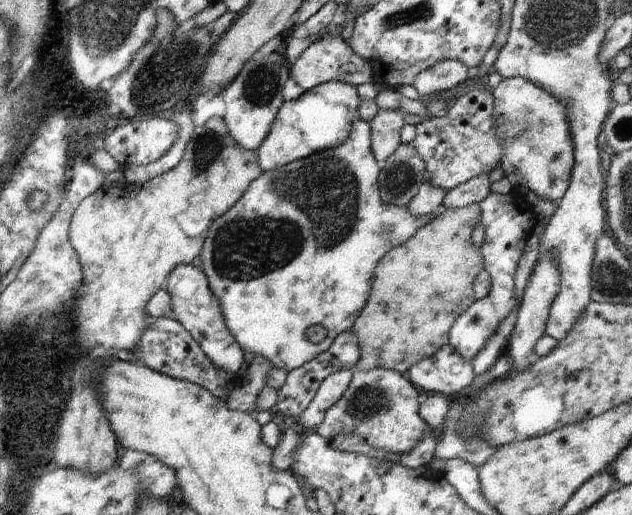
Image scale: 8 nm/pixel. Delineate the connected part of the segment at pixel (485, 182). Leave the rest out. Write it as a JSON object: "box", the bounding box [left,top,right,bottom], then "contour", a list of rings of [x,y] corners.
{"box":[443,174,491,208],"contour":[[[479,174],[467,183],[448,190],[443,200],[446,208],[464,208],[471,204],[480,204],[491,193],[489,174]]]}

